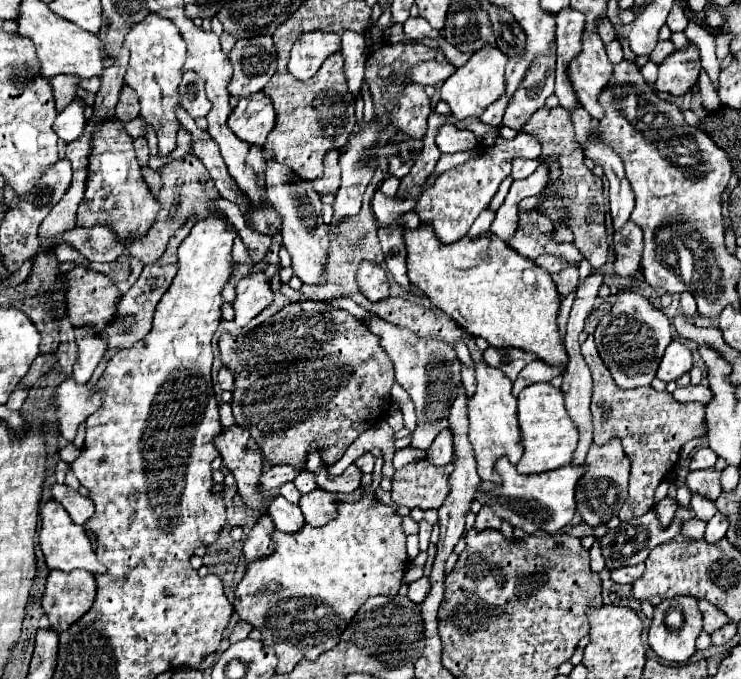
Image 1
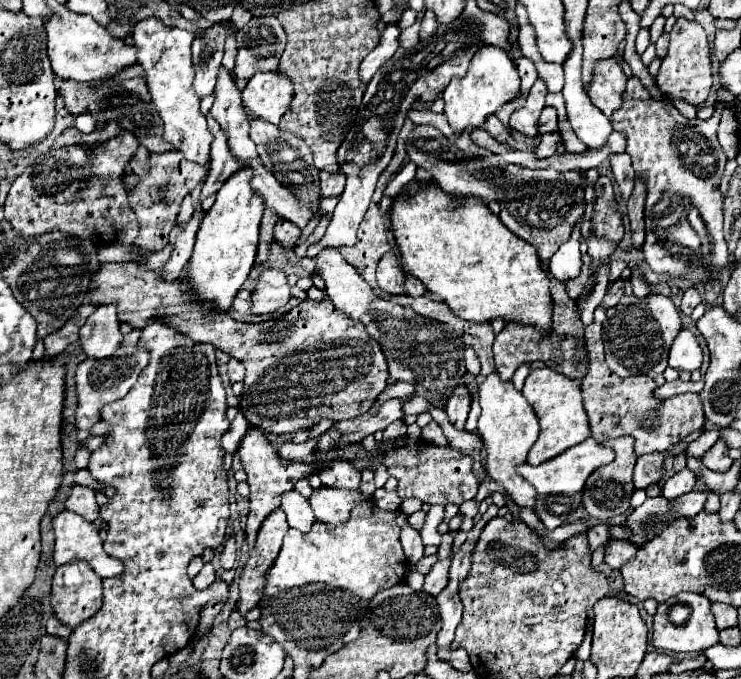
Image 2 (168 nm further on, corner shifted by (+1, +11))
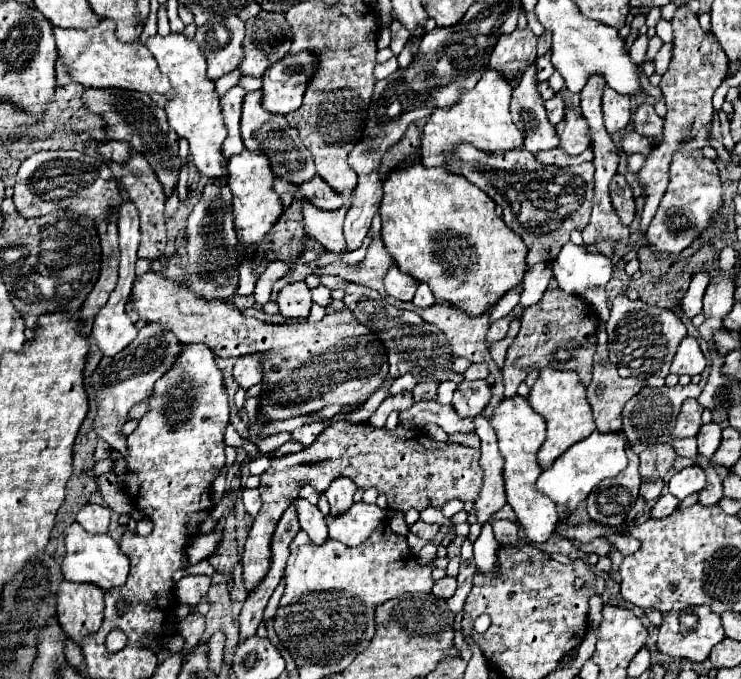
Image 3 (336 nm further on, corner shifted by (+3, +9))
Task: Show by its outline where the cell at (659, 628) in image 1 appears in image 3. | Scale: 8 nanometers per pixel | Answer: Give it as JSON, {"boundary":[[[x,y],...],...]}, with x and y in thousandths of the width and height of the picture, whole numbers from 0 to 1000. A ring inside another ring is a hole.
{"boundary":[[[931,892],[926,901],[937,901],[942,907],[939,925],[920,931],[915,919],[915,901],[896,901],[896,916],[888,925],[888,957],[893,963],[910,969],[928,969],[934,975],[947,975],[955,969],[961,951],[977,940],[977,928],[972,919],[972,907],[964,904],[955,892]]]}

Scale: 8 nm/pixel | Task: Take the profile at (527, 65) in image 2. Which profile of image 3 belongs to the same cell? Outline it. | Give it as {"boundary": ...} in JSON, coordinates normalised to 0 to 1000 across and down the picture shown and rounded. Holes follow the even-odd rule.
{"boundary":[[[740,77],[723,88],[723,100],[726,100],[726,121],[734,121],[734,118],[740,118],[745,112],[748,97],[745,97],[745,91],[740,85]]]}

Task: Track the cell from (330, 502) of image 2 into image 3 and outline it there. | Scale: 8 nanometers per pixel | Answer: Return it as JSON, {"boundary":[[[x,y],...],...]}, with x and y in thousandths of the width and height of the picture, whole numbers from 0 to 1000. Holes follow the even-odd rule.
{"boundary":[[[478,739],[467,754],[440,760],[443,789],[464,798],[467,804],[483,804],[502,786],[502,781],[507,781],[507,775],[518,769],[518,763],[521,751],[510,742]]]}

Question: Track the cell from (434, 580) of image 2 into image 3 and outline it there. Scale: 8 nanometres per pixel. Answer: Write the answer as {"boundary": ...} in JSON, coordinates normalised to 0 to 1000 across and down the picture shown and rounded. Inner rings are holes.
{"boundary":[[[599,848],[594,854],[588,854],[586,866],[583,866],[583,875],[591,878],[591,881],[607,881],[615,869],[615,851],[610,848]]]}

